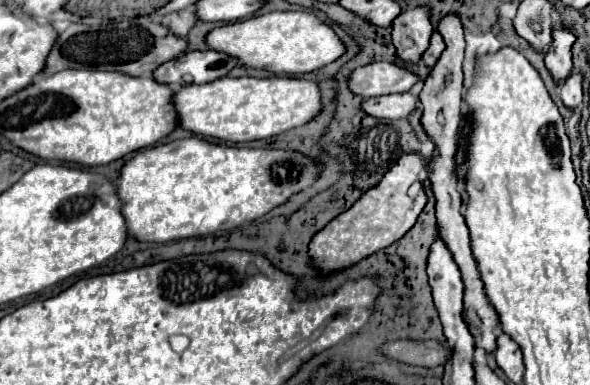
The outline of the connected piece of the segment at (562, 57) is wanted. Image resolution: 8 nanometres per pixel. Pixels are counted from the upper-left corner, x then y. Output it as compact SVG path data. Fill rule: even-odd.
M566 29L554 31L554 41L546 51L546 69L550 71L556 83L566 81L568 75L572 73L572 53L570 53L572 43L574 43L574 35L570 31Z

